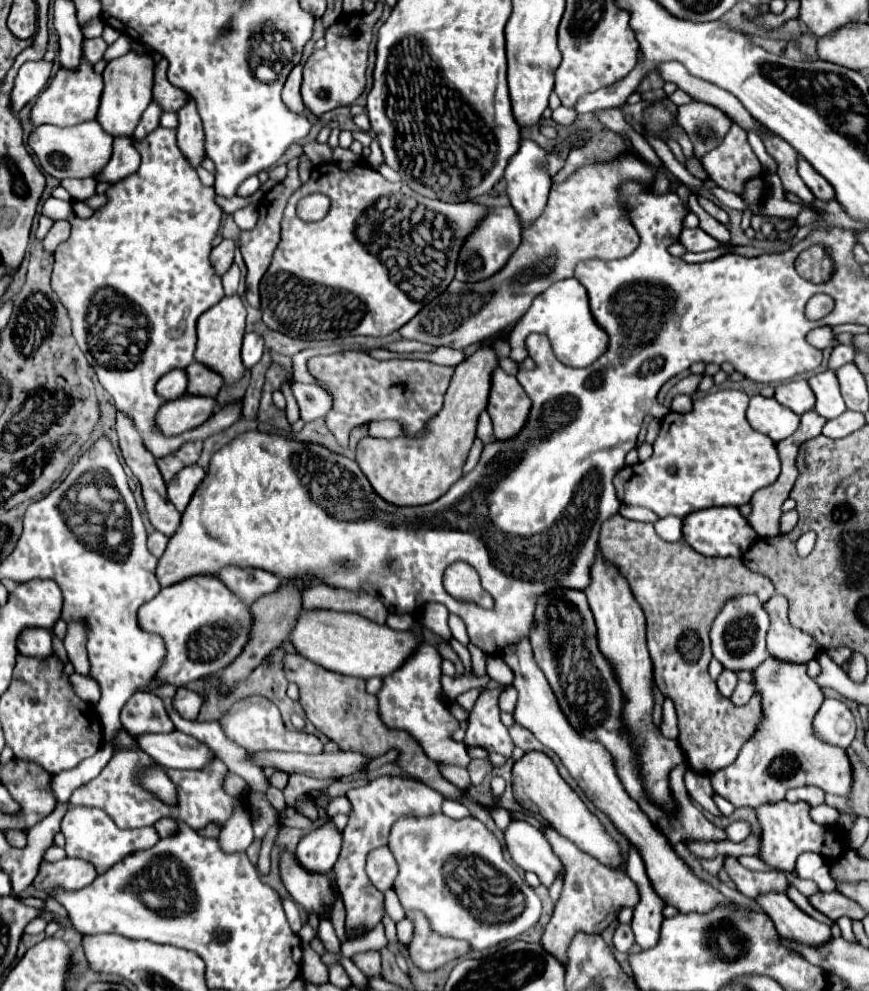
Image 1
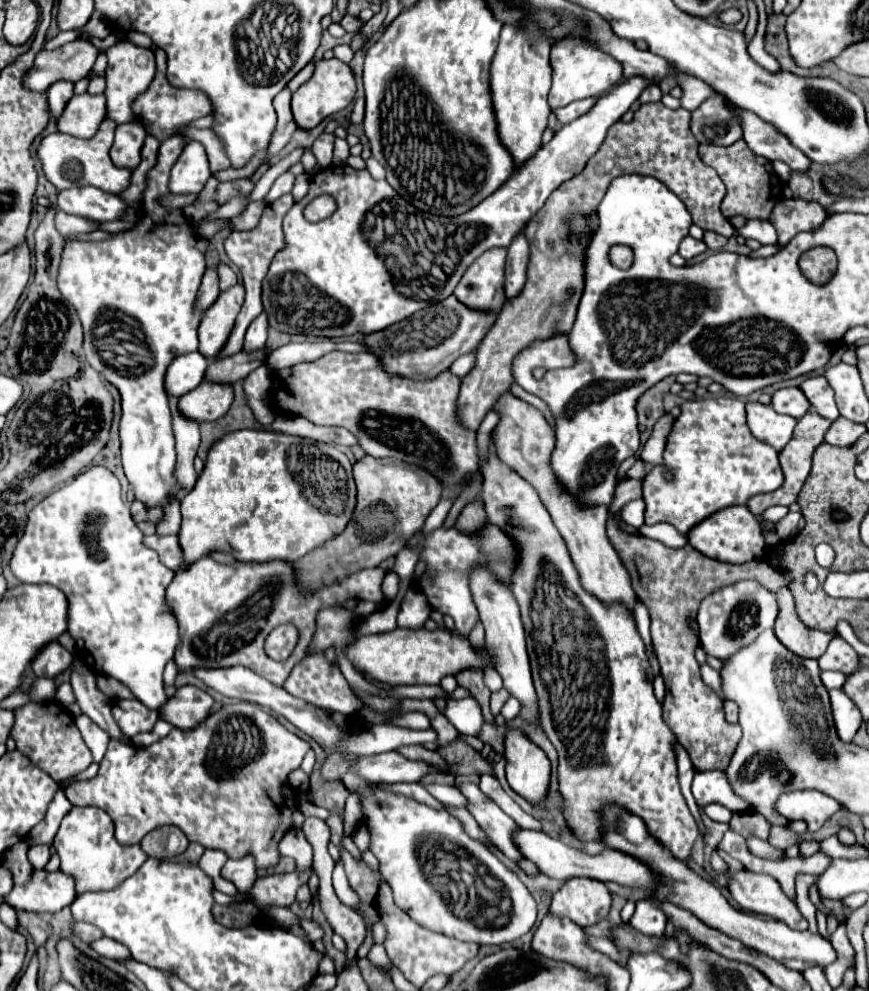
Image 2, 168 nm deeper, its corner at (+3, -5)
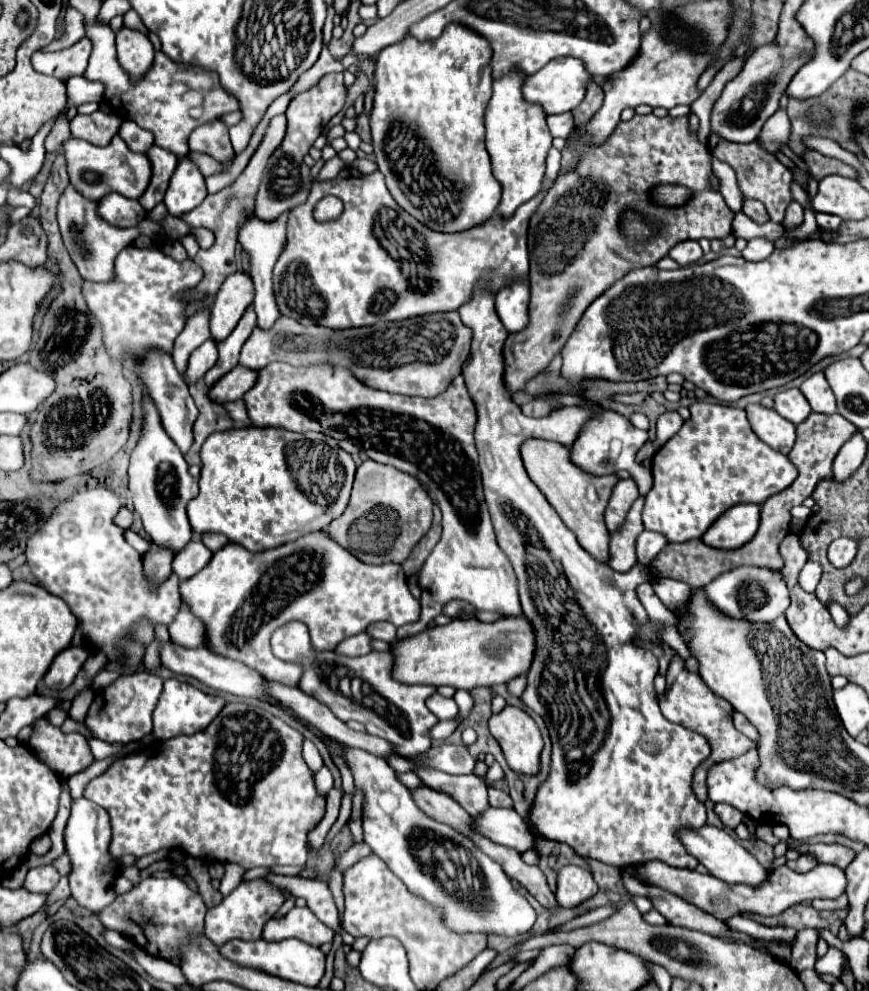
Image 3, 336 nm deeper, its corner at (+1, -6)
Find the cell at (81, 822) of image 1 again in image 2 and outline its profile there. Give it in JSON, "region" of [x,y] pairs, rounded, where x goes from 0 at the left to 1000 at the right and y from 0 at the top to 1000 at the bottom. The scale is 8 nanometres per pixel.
{"region":[[[83,815],[62,846],[62,858],[67,860],[71,872],[69,878],[76,882],[85,882],[87,900],[94,902],[99,898],[129,898],[138,890],[143,890],[150,882],[154,882],[168,868],[168,860],[157,854],[138,854],[131,846],[131,831],[127,823],[115,815]]]}

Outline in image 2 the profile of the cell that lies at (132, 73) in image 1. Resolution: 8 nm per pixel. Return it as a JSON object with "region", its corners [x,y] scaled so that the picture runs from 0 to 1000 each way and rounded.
{"region":[[[136,42],[129,48],[122,50],[124,57],[124,69],[122,69],[122,119],[129,119],[133,125],[145,125],[150,121],[154,121],[154,111],[152,105],[157,103],[157,99],[168,93],[168,89],[173,87],[175,79],[177,79],[177,52],[170,48],[159,48],[152,42]]]}

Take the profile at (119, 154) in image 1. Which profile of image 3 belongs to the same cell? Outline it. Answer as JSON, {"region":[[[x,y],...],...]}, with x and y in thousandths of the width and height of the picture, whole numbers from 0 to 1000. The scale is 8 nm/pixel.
{"region":[[[143,122],[136,136],[147,144],[147,148],[157,154],[168,154],[170,148],[177,144],[177,136],[163,128],[159,128],[154,122]]]}

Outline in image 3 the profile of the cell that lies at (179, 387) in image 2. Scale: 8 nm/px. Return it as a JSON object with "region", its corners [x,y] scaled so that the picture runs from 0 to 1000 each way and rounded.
{"region":[[[242,340],[239,344],[235,344],[221,358],[219,358],[219,366],[216,366],[216,374],[214,374],[214,384],[228,384],[251,362],[251,346]]]}

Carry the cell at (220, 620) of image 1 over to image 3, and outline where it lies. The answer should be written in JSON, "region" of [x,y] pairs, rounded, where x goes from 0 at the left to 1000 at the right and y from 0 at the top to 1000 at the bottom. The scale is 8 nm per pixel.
{"region":[[[361,536],[336,548],[327,548],[325,552],[297,558],[290,558],[276,548],[265,546],[246,558],[246,564],[239,568],[239,572],[235,572],[235,576],[230,576],[230,580],[209,586],[207,600],[219,610],[221,619],[237,629],[242,657],[269,667],[278,667],[281,671],[301,679],[306,685],[318,685],[331,691],[343,689],[345,673],[320,667],[313,661],[311,641],[318,637],[318,633],[325,633],[331,627],[348,627],[354,631],[359,649],[366,657],[384,657],[391,647],[421,637],[426,629],[446,627],[456,633],[463,633],[483,625],[483,606],[470,596],[467,580],[460,570],[414,568],[414,564],[410,564],[403,556],[382,546],[375,536]]]}

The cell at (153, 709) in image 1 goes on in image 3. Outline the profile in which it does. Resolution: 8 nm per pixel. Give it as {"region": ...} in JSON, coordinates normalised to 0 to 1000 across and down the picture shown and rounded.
{"region":[[[159,677],[154,681],[138,681],[131,689],[110,697],[110,703],[99,721],[99,734],[108,746],[122,750],[145,752],[150,748],[161,748],[175,738],[175,717],[182,709],[186,697],[186,685],[182,681]]]}

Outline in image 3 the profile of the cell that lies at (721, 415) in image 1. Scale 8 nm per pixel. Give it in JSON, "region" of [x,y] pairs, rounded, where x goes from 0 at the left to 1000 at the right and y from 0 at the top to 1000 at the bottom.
{"region":[[[799,407],[794,409],[794,417],[796,421],[785,429],[785,433],[753,457],[750,461],[753,491],[741,502],[741,514],[739,514],[741,534],[762,538],[769,544],[769,548],[787,548],[808,542],[812,534],[835,514],[849,508],[875,510],[884,502],[904,493],[918,481],[918,473],[904,459],[895,457],[893,453],[884,451],[879,445],[872,443],[872,439],[865,435],[858,423],[856,413],[829,407]]]}

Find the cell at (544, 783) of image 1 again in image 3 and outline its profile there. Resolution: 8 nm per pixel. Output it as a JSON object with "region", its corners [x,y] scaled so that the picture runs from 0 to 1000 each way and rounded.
{"region":[[[582,711],[564,724],[564,740],[575,750],[585,772],[605,782],[614,782],[621,774],[624,742],[614,726],[598,713]]]}

